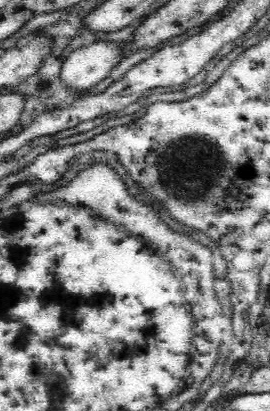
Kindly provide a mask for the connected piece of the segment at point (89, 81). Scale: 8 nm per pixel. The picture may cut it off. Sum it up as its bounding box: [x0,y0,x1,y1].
[61,42,122,91]

